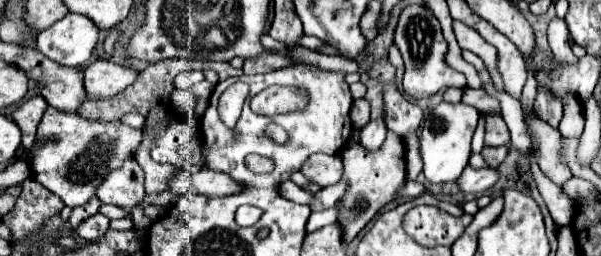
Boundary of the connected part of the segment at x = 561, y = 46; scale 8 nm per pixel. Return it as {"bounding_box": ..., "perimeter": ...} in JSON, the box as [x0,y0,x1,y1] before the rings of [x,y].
{"bounding_box":[547,17,577,63],"perimeter":[[[555,17],[555,19],[549,23],[547,37],[549,37],[549,45],[551,45],[557,61],[563,61],[563,63],[575,63],[575,61],[577,61],[577,57],[573,57],[573,53],[571,53],[569,29],[567,29],[567,25],[565,25],[563,19]]]}

